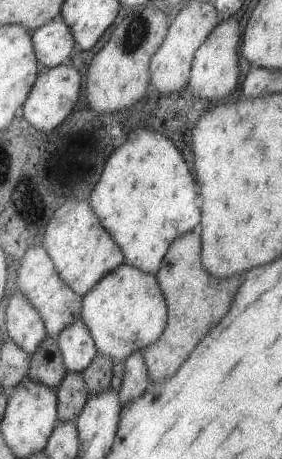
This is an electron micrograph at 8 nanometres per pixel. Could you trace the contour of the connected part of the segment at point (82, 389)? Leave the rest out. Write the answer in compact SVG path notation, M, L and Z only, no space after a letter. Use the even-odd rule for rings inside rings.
M67 371L57 386L60 421L75 421L88 400L90 390L81 372Z

